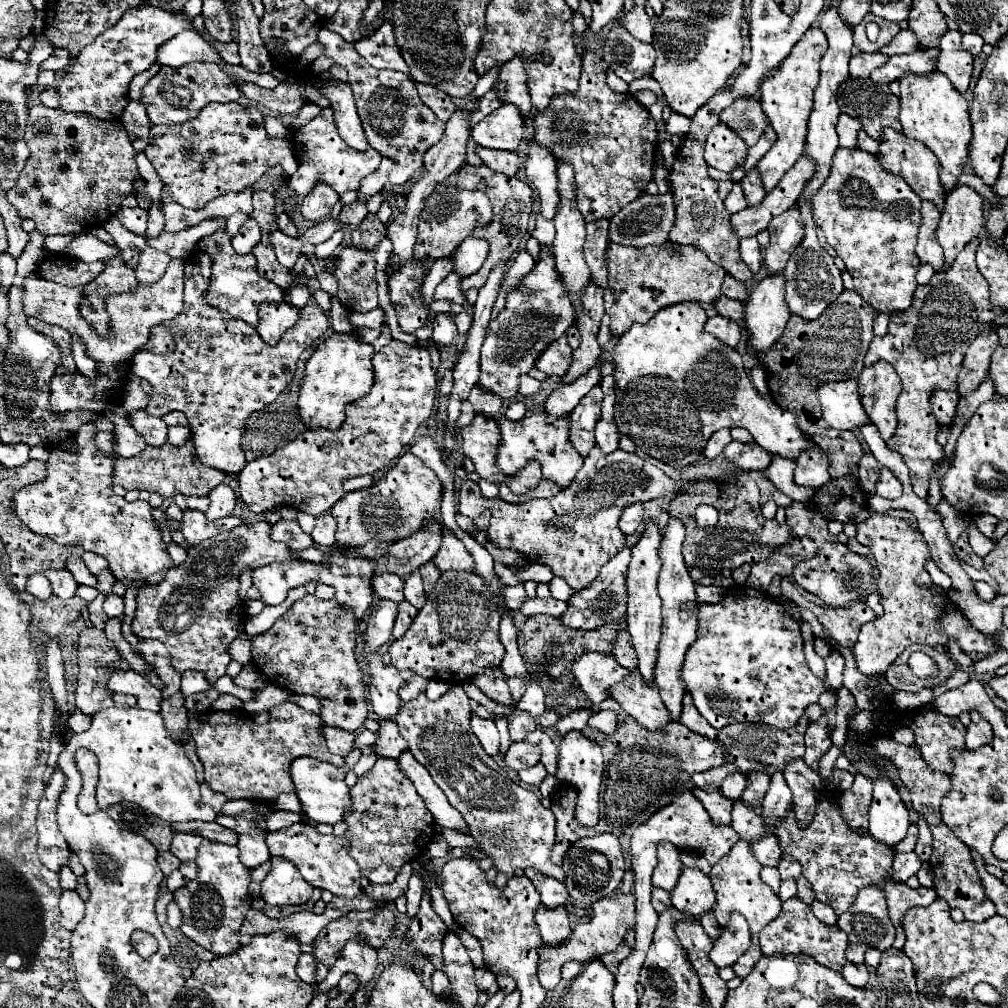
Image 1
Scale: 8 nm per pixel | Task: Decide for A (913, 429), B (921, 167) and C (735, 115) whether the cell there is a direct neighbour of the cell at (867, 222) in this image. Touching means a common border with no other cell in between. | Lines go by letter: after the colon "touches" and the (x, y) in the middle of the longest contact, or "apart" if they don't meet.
A: touches (909, 305)
B: touches (898, 176)
C: apart

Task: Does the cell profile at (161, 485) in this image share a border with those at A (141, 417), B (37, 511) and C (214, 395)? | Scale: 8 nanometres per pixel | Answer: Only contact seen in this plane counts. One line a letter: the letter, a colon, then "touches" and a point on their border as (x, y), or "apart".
A: touches (154, 446)
B: touches (114, 469)
C: touches (201, 461)

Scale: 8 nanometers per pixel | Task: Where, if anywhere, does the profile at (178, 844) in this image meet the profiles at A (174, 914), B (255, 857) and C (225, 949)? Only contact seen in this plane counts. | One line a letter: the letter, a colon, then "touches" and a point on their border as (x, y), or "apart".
A: apart
B: apart
C: touches (197, 849)

